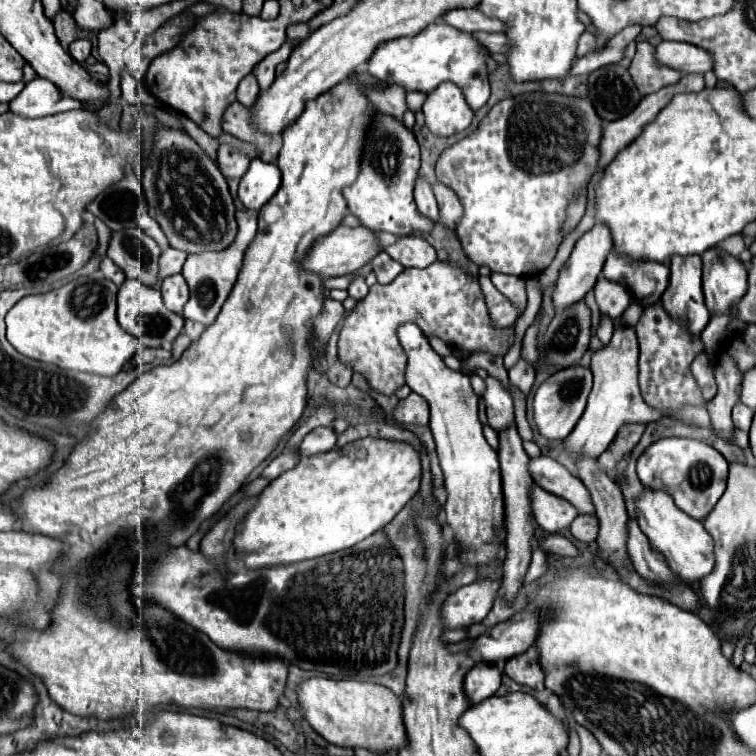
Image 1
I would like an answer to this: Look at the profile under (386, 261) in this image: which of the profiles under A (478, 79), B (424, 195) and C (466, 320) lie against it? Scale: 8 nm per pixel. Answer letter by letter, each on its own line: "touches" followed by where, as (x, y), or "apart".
A: apart
B: apart
C: touches (391, 281)

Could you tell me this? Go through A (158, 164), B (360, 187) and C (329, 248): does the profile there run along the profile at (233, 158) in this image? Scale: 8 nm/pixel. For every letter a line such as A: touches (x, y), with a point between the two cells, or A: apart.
A: touches (220, 171)
B: apart
C: apart

